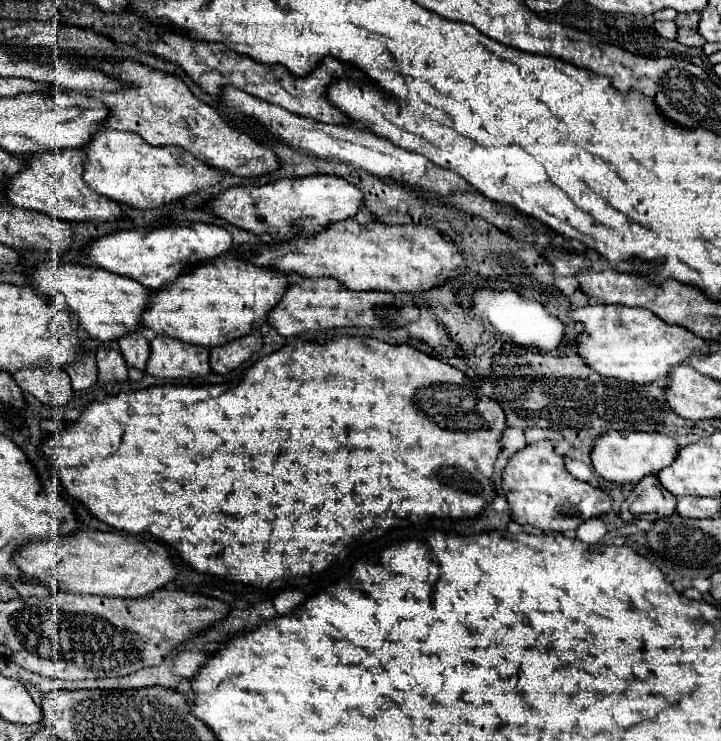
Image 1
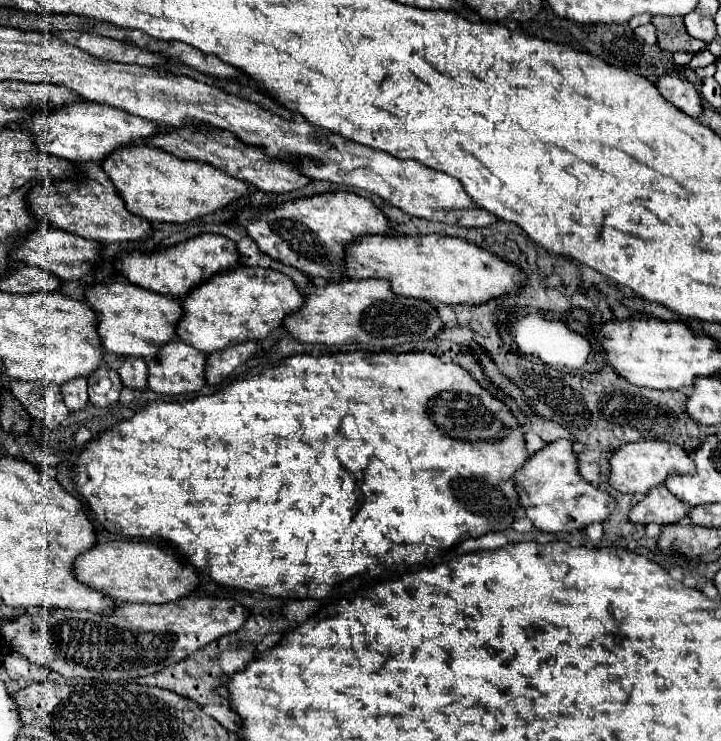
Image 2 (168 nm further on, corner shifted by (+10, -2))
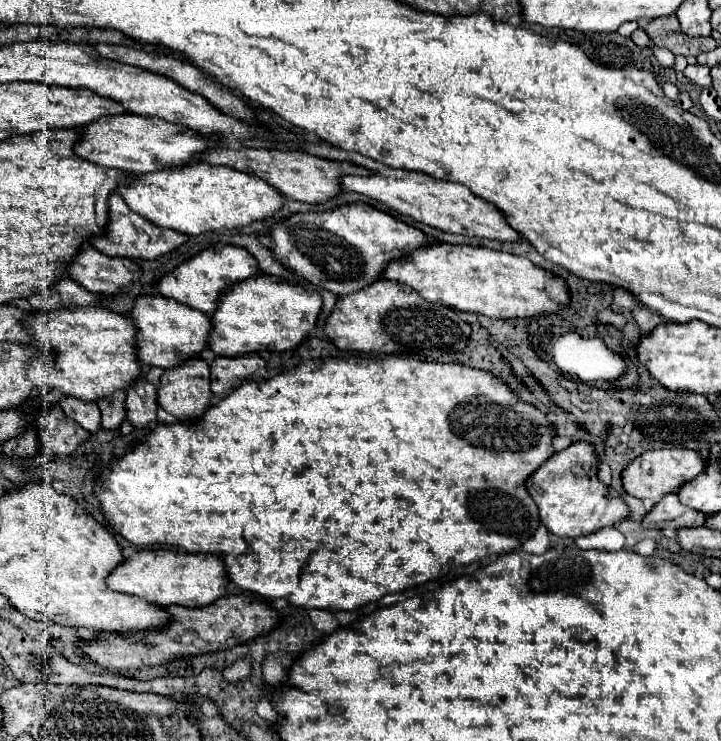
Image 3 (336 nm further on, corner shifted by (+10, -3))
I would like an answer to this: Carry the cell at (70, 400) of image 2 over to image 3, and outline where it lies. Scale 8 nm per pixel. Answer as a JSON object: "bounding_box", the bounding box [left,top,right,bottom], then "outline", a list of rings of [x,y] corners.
{"bounding_box":[61,398,99,434],"outline":[[[65,398],[65,400],[61,400],[61,408],[73,422],[77,422],[87,432],[95,434],[99,430],[99,408],[97,408],[97,402]]]}

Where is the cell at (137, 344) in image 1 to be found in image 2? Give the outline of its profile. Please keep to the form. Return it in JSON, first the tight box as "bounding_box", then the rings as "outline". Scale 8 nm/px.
{"bounding_box":[117,357,147,389],"outline":[[[125,357],[121,367],[117,369],[117,373],[121,375],[123,385],[131,387],[131,389],[145,389],[147,387],[147,365],[145,359],[139,357]]]}

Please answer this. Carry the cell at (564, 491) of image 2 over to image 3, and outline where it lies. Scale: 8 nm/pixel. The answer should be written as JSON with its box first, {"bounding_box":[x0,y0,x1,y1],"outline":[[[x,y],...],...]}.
{"bounding_box":[529,442,629,538],"outline":[[[575,442],[567,450],[551,456],[529,480],[529,494],[535,498],[541,522],[549,532],[563,538],[593,534],[605,526],[615,526],[629,516],[629,506],[621,498],[611,498],[609,486],[597,478],[599,456],[589,442]]]}

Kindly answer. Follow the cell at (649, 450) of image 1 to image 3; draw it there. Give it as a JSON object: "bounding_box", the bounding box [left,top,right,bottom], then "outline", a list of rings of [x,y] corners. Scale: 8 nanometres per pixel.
{"bounding_box":[623,448,705,502],"outline":[[[663,448],[663,450],[649,450],[643,452],[643,456],[635,458],[623,472],[623,488],[627,494],[641,498],[641,500],[653,500],[659,502],[665,494],[677,492],[685,482],[699,476],[705,468],[705,460],[699,452],[687,450],[687,448]]]}

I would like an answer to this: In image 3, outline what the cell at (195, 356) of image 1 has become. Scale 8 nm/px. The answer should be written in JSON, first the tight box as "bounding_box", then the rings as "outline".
{"bounding_box":[157,358,211,422],"outline":[[[193,358],[193,360],[187,360],[183,366],[177,366],[177,368],[171,368],[171,370],[165,370],[165,374],[161,376],[161,386],[157,390],[159,398],[159,406],[173,414],[179,422],[195,422],[199,420],[207,408],[211,406],[211,388],[209,388],[209,364],[203,360],[203,358]]]}

